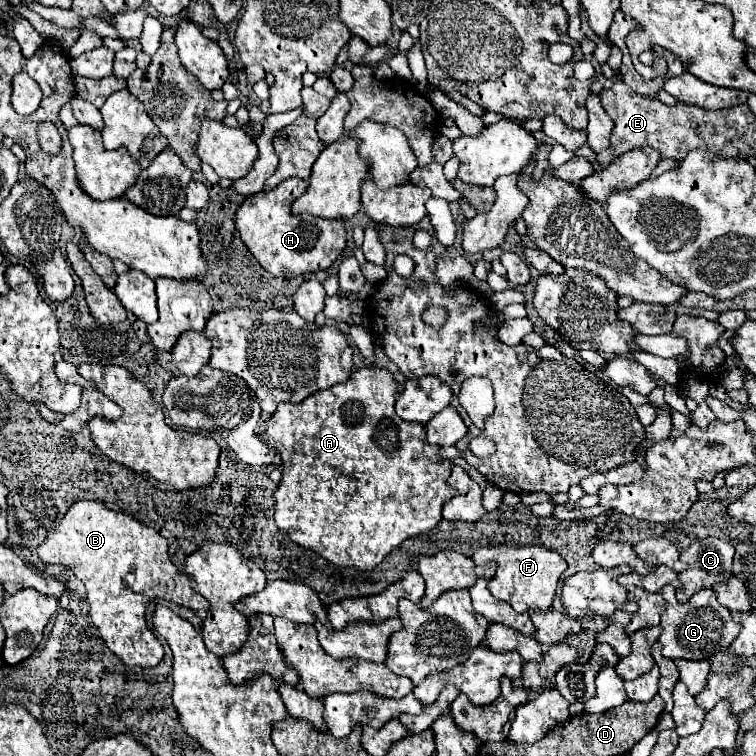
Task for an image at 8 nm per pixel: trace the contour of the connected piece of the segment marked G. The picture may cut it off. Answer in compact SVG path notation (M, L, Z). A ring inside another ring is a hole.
M663 586L661 590L663 598L667 600L667 610L661 616L663 634L659 636L659 642L663 644L663 656L677 660L709 660L713 654L723 652L731 646L731 642L739 634L739 622L733 620L731 612L721 606L715 598L713 588L701 588L697 590L685 604L675 600L675 588Z

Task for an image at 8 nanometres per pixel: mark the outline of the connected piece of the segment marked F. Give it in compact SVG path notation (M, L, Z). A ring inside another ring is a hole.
M537 544L481 546L473 552L473 560L475 560L475 564L483 564L483 562L489 562L489 560L497 562L497 572L489 580L487 588L497 600L503 600L503 602L511 604L511 608L515 612L527 612L531 608L547 610L555 600L559 578L567 570L567 562L561 554L557 554L555 550L549 550L545 546L537 546Z

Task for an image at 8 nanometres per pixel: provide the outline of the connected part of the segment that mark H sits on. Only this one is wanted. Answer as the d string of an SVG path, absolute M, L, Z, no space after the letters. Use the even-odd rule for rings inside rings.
M299 178L283 180L273 190L249 196L235 212L235 228L257 262L273 276L301 276L309 270L327 270L345 250L343 220L321 220L311 214L293 216L291 204L307 190L307 182Z

